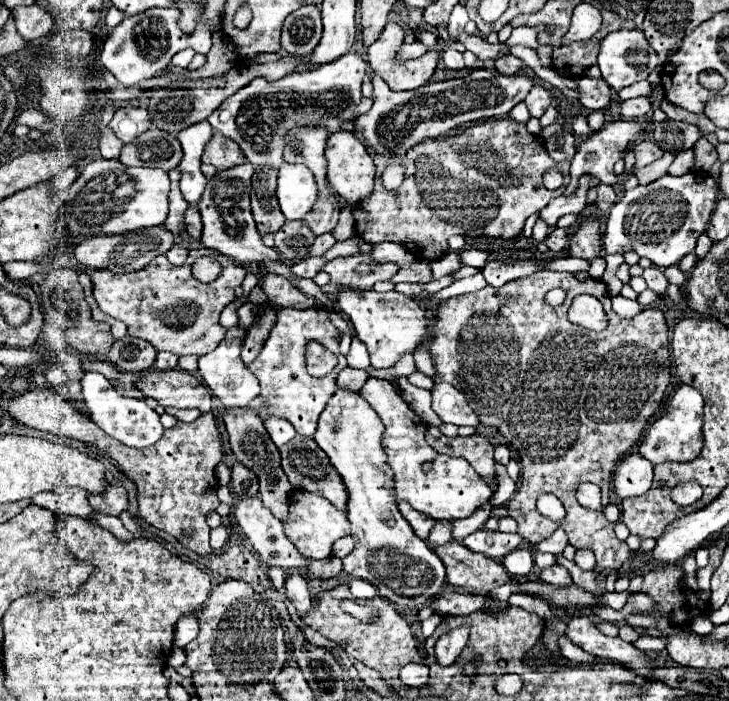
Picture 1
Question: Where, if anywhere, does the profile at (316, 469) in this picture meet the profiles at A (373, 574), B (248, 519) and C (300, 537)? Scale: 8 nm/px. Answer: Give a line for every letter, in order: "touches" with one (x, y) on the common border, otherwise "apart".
A: touches (336, 471)
B: apart
C: touches (323, 496)

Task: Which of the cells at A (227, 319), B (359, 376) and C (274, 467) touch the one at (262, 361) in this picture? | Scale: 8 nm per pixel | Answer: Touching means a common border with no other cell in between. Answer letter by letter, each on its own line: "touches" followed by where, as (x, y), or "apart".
A: apart
B: touches (338, 374)
C: touches (256, 413)

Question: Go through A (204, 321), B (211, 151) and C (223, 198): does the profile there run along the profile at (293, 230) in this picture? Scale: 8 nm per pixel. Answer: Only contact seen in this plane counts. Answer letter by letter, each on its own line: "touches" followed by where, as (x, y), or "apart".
A: apart
B: apart
C: touches (278, 252)

